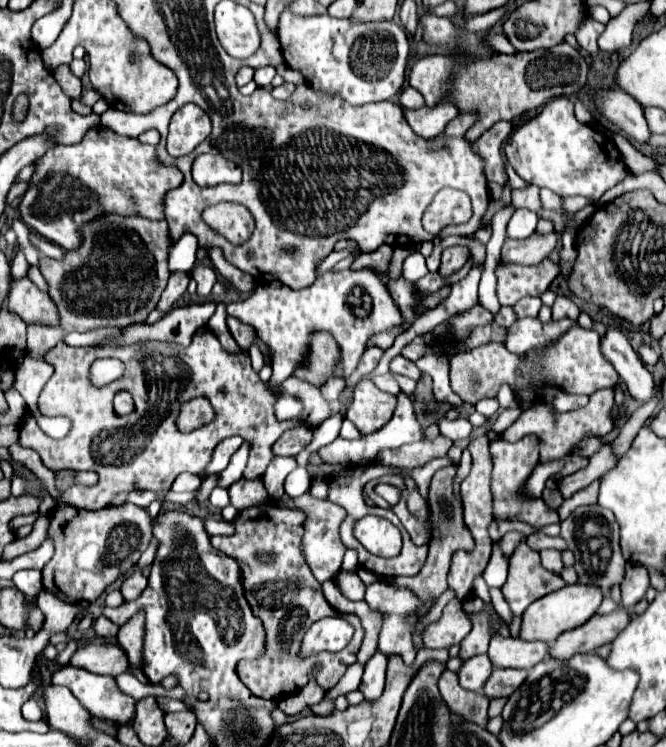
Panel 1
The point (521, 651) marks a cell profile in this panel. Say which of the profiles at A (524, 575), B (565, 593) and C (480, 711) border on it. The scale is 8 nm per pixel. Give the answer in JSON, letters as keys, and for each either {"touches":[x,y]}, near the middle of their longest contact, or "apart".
{"A":"apart","B":{"touches":[535,640]},"C":"apart"}

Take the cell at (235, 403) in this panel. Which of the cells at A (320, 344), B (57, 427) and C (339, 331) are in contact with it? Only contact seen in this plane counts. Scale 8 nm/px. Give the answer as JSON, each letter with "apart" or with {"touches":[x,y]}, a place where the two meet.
{"A":{"touches":[306,381]},"B":{"touches":[54,437]},"C":{"touches":[279,384]}}

